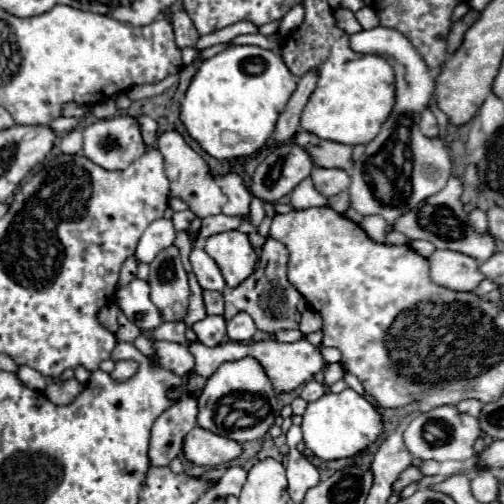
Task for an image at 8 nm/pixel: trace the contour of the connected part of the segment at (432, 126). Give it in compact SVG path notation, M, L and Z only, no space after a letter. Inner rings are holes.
M426 109L426 111L424 111L424 115L422 115L420 131L422 131L426 137L430 137L430 139L438 137L438 123L436 123L436 117L432 115L432 111L430 111L430 109Z

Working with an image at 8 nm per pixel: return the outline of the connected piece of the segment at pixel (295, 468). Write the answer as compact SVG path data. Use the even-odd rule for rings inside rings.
M290 449L290 453L288 453L286 475L288 475L288 493L294 503L302 503L306 491L310 487L318 485L318 481L320 481L318 469L296 449Z

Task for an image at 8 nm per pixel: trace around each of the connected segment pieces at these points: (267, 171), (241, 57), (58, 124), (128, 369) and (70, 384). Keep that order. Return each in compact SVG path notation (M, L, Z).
M292 141L276 145L256 167L250 179L250 193L268 203L278 201L304 181L312 167L314 163L304 147Z
M236 45L228 47L226 51L214 55L212 59L206 59L198 73L194 75L186 97L182 101L180 119L188 131L188 135L200 143L200 147L216 157L216 159L238 159L238 157L250 157L258 153L266 141L272 137L276 119L280 111L286 107L290 95L296 89L296 77L288 71L282 57L270 49L262 49L256 45Z
M56 117L56 119L52 119L52 123L46 123L46 127L52 127L52 131L56 131L58 135L68 133L76 125L78 125L78 119L74 119L74 117Z
M118 361L111 373L111 377L118 382L125 381L137 372L138 367L135 361Z
M74 377L66 379L66 381L52 381L46 385L44 395L56 403L56 405L68 405L74 401L74 397L84 389L84 385L80 385Z

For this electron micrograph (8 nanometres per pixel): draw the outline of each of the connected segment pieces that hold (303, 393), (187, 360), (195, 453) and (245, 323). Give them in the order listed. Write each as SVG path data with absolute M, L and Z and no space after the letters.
M308 381L308 383L304 383L302 389L300 389L300 397L306 399L306 401L316 401L316 399L320 399L324 393L326 393L326 389L324 389L324 385L322 385L320 381Z
M158 341L156 347L158 353L158 363L170 371L174 371L176 375L188 375L194 367L194 357L188 351L186 345L180 343L168 343L168 341Z
M194 427L186 437L184 437L184 457L196 465L220 465L226 461L232 461L234 457L240 455L242 447L222 435L216 435L212 431L206 431L202 427Z
M238 313L228 321L228 337L232 341L250 341L256 333L256 325L248 313Z

